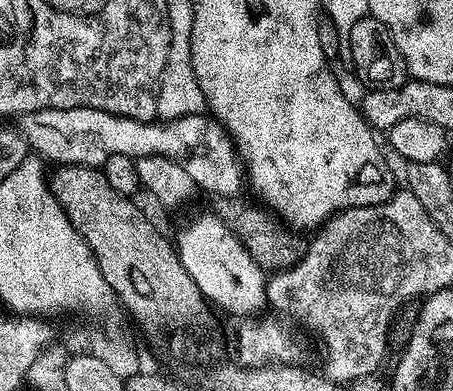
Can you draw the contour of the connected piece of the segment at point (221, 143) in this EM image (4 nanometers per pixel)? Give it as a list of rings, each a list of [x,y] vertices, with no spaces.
[[[45,108],[35,112],[21,113],[20,131],[26,138],[26,143],[34,148],[39,157],[47,161],[55,160],[55,165],[83,164],[89,168],[101,169],[112,154],[128,154],[132,157],[139,156],[163,156],[174,160],[188,170],[188,174],[194,179],[195,185],[206,192],[215,192],[218,196],[238,196],[244,188],[244,161],[238,155],[238,149],[234,146],[234,139],[230,133],[222,127],[219,120],[213,115],[197,112],[191,116],[176,118],[175,120],[137,120],[127,116],[117,116],[111,112],[105,112],[99,108]]]

